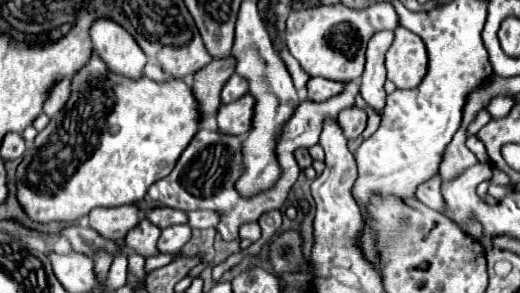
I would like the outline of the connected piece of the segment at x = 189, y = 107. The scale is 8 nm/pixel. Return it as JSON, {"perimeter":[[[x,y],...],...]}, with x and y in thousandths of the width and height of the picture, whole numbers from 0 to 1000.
{"perimeter":[[[177,181],[173,208],[138,256],[138,317],[123,365],[127,379],[104,392],[88,440],[69,461],[65,495],[46,522],[31,590],[35,686],[54,741],[77,761],[142,761],[154,741],[165,741],[181,706],[254,700],[277,679],[292,625],[327,597],[346,522],[381,454],[388,420],[381,345],[350,270],[323,270],[312,283],[300,283],[281,256],[246,270],[212,242],[185,181]]]}

